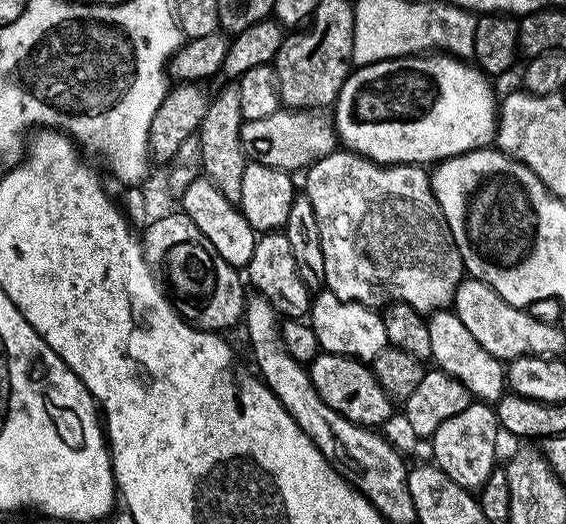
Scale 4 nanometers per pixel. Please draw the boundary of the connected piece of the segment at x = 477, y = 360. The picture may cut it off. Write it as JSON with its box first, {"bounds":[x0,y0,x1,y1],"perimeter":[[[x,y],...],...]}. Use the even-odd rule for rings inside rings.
{"bounds":[426,308,508,403],"perimeter":[[[444,308],[429,314],[426,326],[432,339],[432,361],[437,368],[452,375],[452,379],[460,379],[460,383],[468,387],[471,398],[479,402],[497,403],[504,396],[508,386],[503,362],[496,360],[491,353],[484,351],[484,347],[480,347],[480,343],[476,343],[472,331],[460,323],[453,311]]]}

